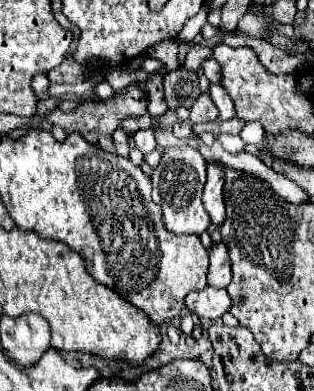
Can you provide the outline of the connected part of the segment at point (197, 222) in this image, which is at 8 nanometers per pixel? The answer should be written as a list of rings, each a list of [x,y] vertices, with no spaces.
[[[192,145],[170,147],[162,153],[160,165],[152,175],[152,199],[162,205],[164,223],[172,233],[204,233],[210,227],[210,215],[202,205],[202,189],[206,183],[206,159]]]

